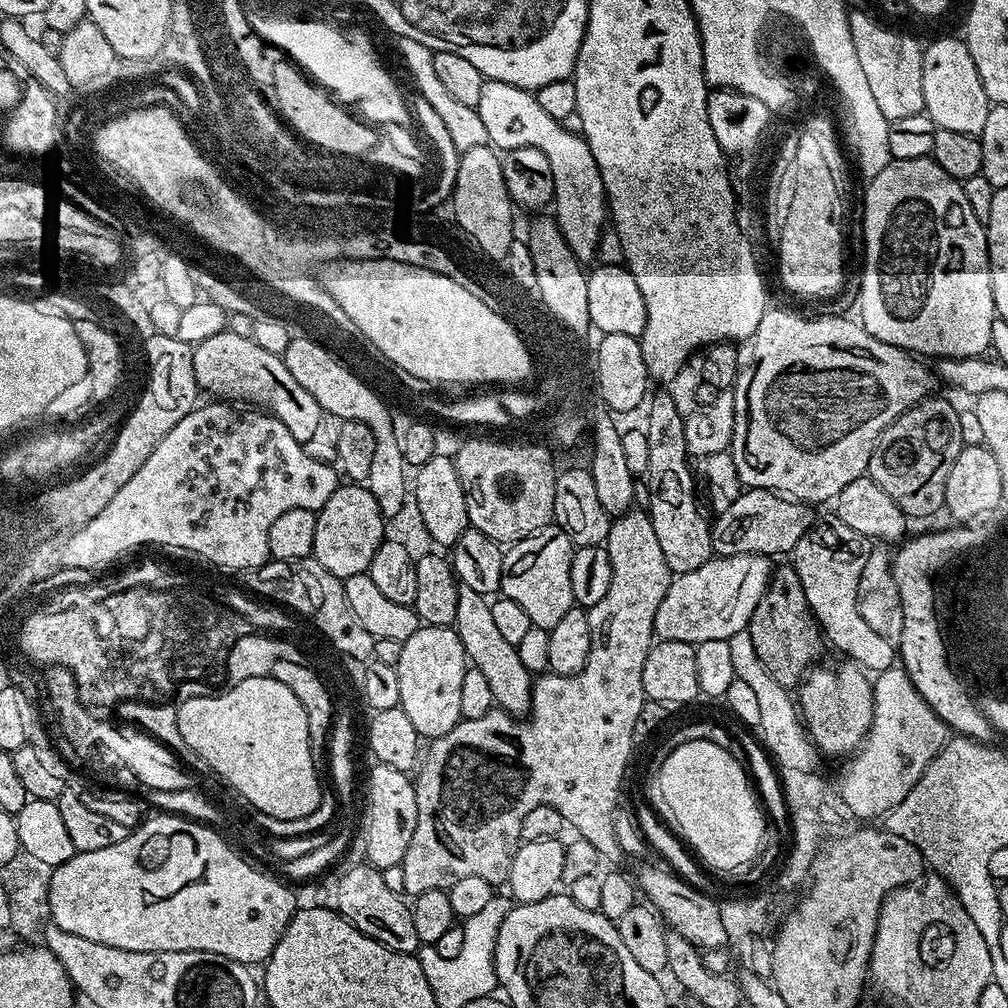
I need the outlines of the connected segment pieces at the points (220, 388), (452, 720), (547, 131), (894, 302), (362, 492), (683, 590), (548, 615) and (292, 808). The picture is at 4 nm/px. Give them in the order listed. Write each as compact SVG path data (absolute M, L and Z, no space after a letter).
M227 330L195 345L192 365L196 385L201 391L216 394L219 399L249 404L279 418L299 444L309 445L315 436L324 411L314 396L303 389L287 369L281 355L268 352L253 338L239 336Z
M421 626L417 632L410 634L402 642L402 654L396 663L396 673L398 674L398 690L400 691L400 708L414 722L414 730L422 738L435 738L454 730L454 726L462 719L460 711L462 678L466 667L466 657L462 642L455 627L433 628L431 626Z
M485 79L477 112L482 118L485 137L497 149L537 147L545 152L553 170L556 187L554 219L561 230L562 238L579 262L595 261L600 250L600 235L605 232L610 220L610 209L598 162L594 162L594 154L583 135L575 131L572 133L570 129L564 128L568 126L544 113L529 89L497 80Z
M925 158L892 160L867 184L859 323L874 338L924 358L984 356L990 348L990 326L998 319L992 297L988 233L985 221L974 218L974 210L970 210L963 183L950 178L935 160Z
M356 482L337 486L334 494L316 512L312 556L330 574L341 578L367 572L378 546L385 541L385 516L380 513L374 494Z
M716 556L708 560L698 570L679 573L673 579L670 590L666 590L666 598L662 598L662 606L658 606L658 614L654 614L654 633L661 640L686 642L690 645L710 642L711 640L727 640L734 634L745 631L762 598L768 588L768 581L773 575L774 568L769 557L751 556Z
M555 526L539 528L532 536L511 545L504 552L500 592L503 599L518 602L526 610L533 628L553 628L574 606L570 586L570 566L574 545L571 538Z
M271 675L248 678L245 681L225 687L223 690L217 691L208 697L184 700L177 707L174 727L177 732L182 734L182 738L186 738L186 746L190 746L190 750L194 750L194 754L198 754L206 762L210 762L213 773L221 776L224 783L232 789L233 793L235 793L239 799L249 800L258 810L270 814L279 820L293 820L294 818L306 818L306 814L310 814L320 805L320 793L322 791L322 785L320 784L322 784L322 780L321 777L316 774L316 767L310 754L306 714L302 710L302 702L298 702L298 698L294 698L294 694L290 694L290 690L286 690L286 686L282 686L282 682L278 682Z

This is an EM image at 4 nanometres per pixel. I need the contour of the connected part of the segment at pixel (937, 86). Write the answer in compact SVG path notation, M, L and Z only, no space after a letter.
M940 36L932 45L923 49L922 90L924 91L924 112L935 122L937 128L958 130L958 134L979 136L986 126L986 114L990 101L978 78L978 66L970 58L970 50L963 39Z

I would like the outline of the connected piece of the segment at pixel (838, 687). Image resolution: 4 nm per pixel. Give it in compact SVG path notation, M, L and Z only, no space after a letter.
M848 666L845 672L835 672L832 668L820 667L813 667L799 685L798 712L813 744L825 757L844 755L847 757L855 753L864 743L864 738L872 725L872 715L876 705L872 700L874 684L856 666Z

